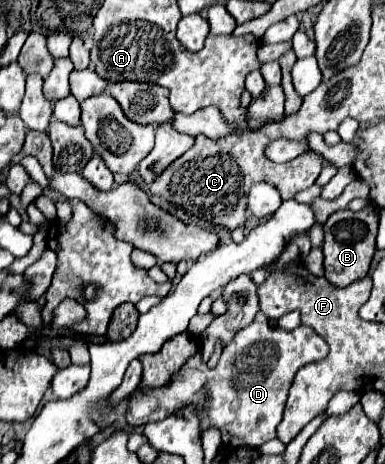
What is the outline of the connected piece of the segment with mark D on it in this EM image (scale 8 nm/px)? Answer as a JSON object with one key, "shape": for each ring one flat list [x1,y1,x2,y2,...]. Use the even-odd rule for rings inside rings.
{"shape":[[252,321,222,349,222,357,214,369,208,369,200,361,200,353,196,353,178,373,172,375,170,385,136,391,132,395,126,421,132,427,146,425,192,403,200,411,202,431,212,425,218,427,222,431,224,447,260,447,276,437,296,371,308,363,322,361,326,353,326,341,306,325,300,325,294,331,282,331,268,323],[206,393,210,393,210,407,204,411]]}

